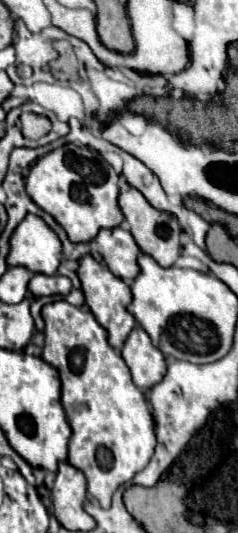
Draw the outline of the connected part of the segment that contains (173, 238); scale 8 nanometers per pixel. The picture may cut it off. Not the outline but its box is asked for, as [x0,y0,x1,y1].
[119,188,183,268]

